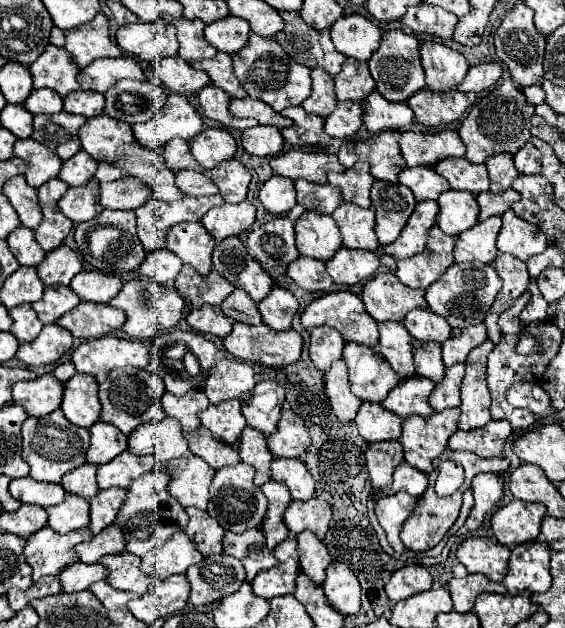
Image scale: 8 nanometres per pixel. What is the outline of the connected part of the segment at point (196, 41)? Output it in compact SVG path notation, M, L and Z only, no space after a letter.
M167 18L167 22L171 22L177 30L177 40L179 40L179 56L183 60L187 60L189 64L211 58L217 54L217 48L213 48L205 36L203 36L203 28L205 22L201 20L187 20L187 18Z

